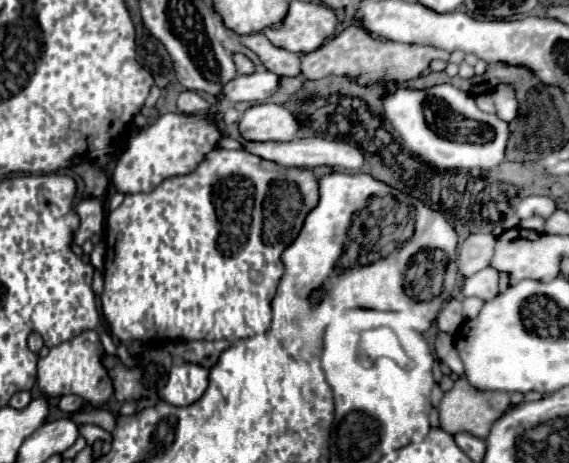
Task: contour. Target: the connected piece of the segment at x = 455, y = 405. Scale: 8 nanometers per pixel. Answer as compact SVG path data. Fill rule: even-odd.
M461 375L453 389L449 389L439 405L439 419L441 419L441 429L447 433L459 433L459 431L467 431L475 437L485 439L493 421L499 419L507 409L511 407L511 393L505 391L481 391L477 387L473 387L465 375Z

